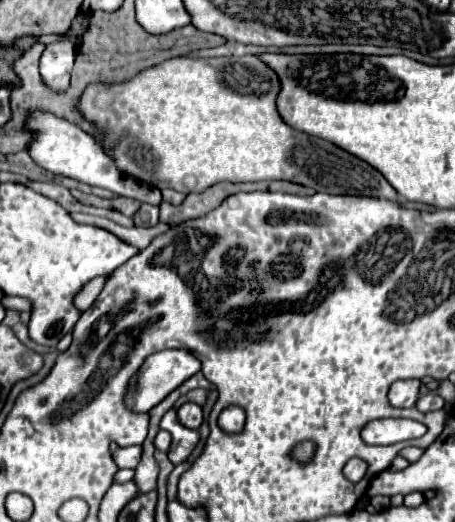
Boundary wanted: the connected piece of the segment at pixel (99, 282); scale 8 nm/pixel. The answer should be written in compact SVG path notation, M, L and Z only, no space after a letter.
M104 277L104 279L92 279L92 281L76 295L76 299L74 299L76 307L78 307L80 311L86 311L86 309L94 303L94 299L100 295L104 283L106 283L106 277Z

